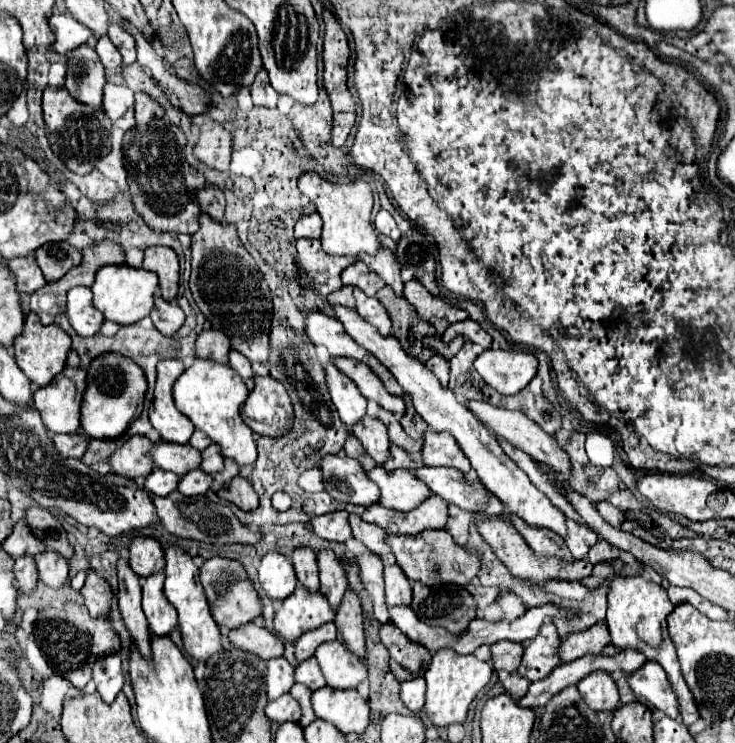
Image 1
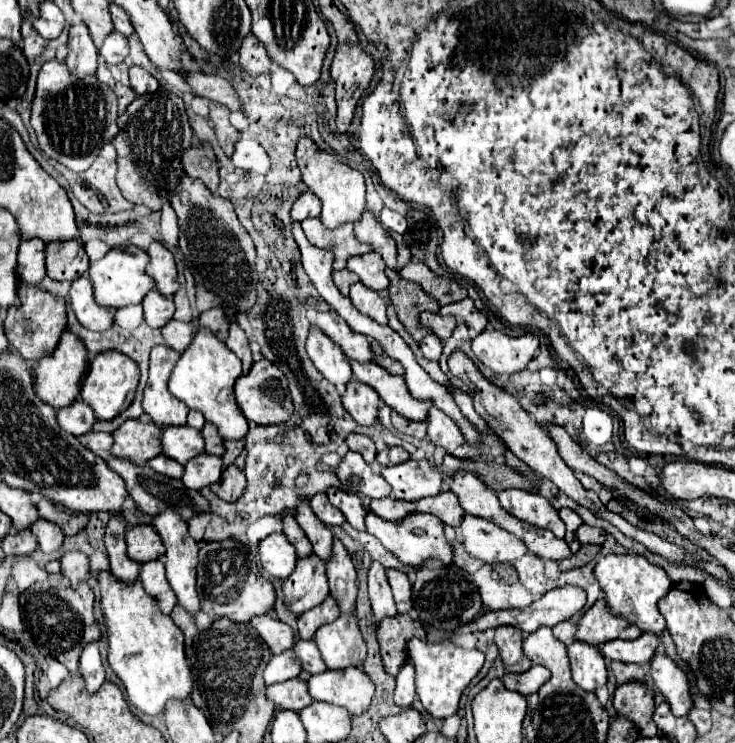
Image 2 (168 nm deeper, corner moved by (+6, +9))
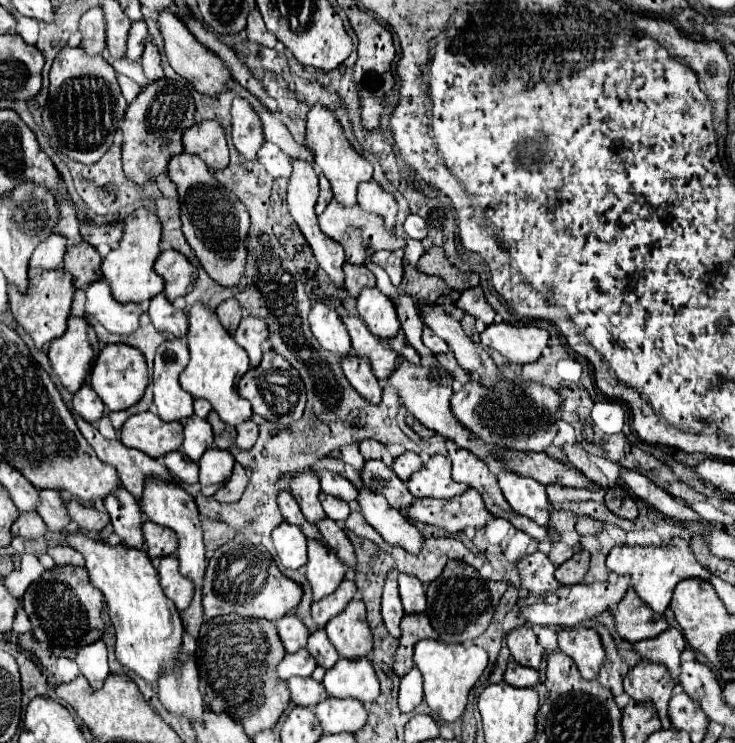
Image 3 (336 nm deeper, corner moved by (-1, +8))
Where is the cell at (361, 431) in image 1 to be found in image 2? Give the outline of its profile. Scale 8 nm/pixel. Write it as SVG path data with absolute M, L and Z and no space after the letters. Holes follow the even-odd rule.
M350 380L346 384L346 390L344 390L344 396L342 396L342 402L344 402L344 408L354 416L354 420L362 426L372 426L378 418L378 392L374 388L370 388L368 384L364 382L358 382L358 380Z

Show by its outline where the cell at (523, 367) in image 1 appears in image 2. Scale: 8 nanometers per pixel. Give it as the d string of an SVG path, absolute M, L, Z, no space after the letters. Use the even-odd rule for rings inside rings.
M484 330L472 340L472 350L496 374L514 374L528 366L538 350L538 336L534 332L522 336L508 336L498 330Z

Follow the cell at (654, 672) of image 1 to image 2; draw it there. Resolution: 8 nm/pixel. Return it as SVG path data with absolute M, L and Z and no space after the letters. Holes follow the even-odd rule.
M656 654L650 662L654 686L670 702L674 716L686 716L692 710L692 692L686 672L666 654Z

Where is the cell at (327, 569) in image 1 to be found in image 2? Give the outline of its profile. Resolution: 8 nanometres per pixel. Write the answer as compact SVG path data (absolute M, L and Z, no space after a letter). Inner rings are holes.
M300 498L300 502L296 504L296 510L294 510L294 516L296 516L300 528L306 532L308 540L312 542L314 554L320 556L324 562L328 562L328 556L332 550L332 532L328 530L326 524L322 524L314 516L314 512L308 504L308 498Z

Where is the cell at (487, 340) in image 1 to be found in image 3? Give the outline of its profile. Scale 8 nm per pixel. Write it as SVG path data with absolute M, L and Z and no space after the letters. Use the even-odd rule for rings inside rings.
M473 287L473 289L467 289L465 293L461 293L461 297L455 305L461 311L465 311L467 315L473 315L475 319L481 319L485 325L491 325L493 319L495 319L495 311L485 301L485 295L483 295L481 287Z

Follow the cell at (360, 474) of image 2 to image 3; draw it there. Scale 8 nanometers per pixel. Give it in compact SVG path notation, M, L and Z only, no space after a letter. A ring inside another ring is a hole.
M365 461L361 469L361 481L373 493L381 493L387 503L399 511L413 503L413 495L409 493L405 483L383 461Z

